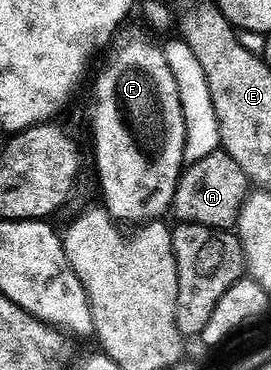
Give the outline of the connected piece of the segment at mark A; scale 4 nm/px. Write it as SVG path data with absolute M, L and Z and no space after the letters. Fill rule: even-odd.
M221 150L185 167L176 191L174 216L181 224L232 230L239 225L240 211L249 195L250 181L246 170L242 170L242 166L238 166L232 156Z

